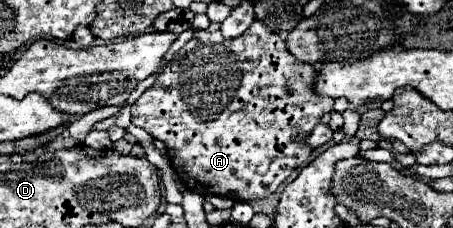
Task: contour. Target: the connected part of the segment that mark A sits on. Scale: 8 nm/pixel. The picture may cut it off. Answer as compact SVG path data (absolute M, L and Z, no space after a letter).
M259 19L235 39L225 39L221 31L195 31L161 71L155 85L145 89L131 105L131 117L133 125L143 127L153 139L169 147L171 165L187 189L225 197L235 193L237 201L265 199L277 191L295 167L309 161L313 149L299 137L307 137L321 117L333 109L331 97L315 93L317 77L315 67L297 61L287 51L285 41Z

